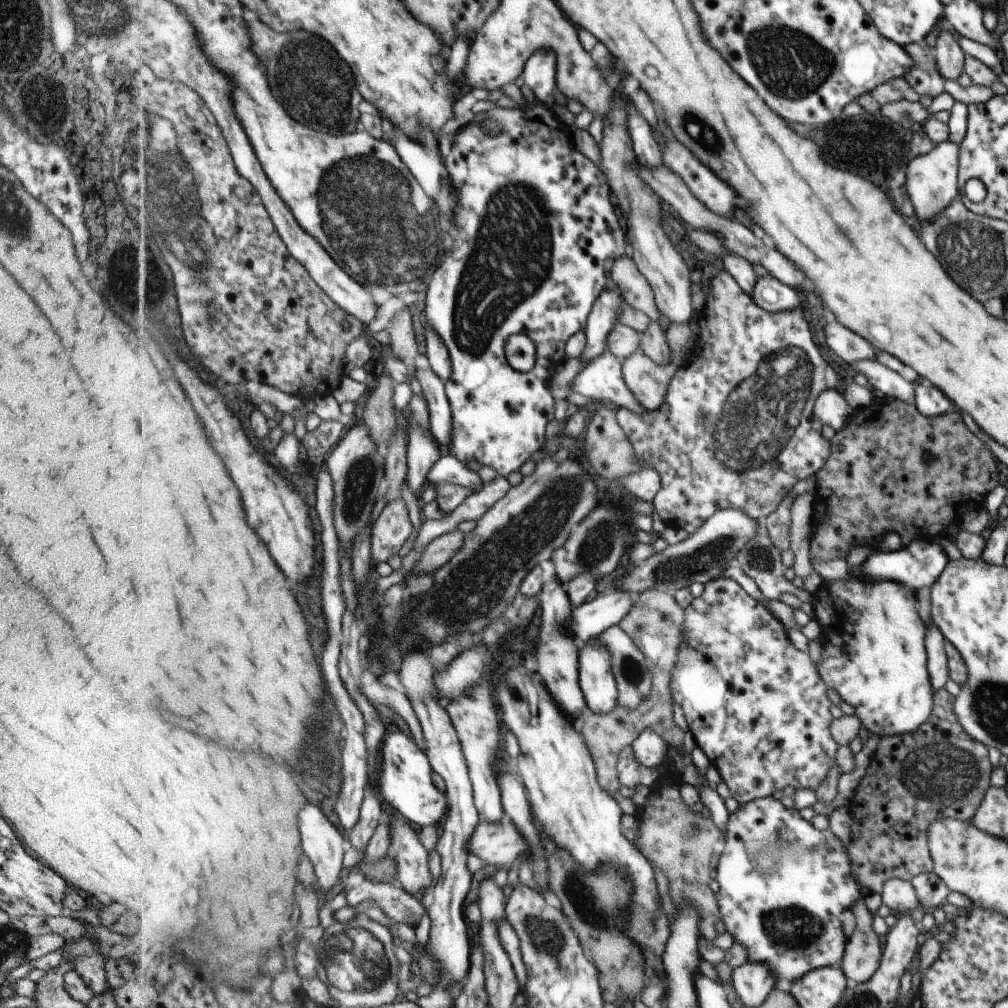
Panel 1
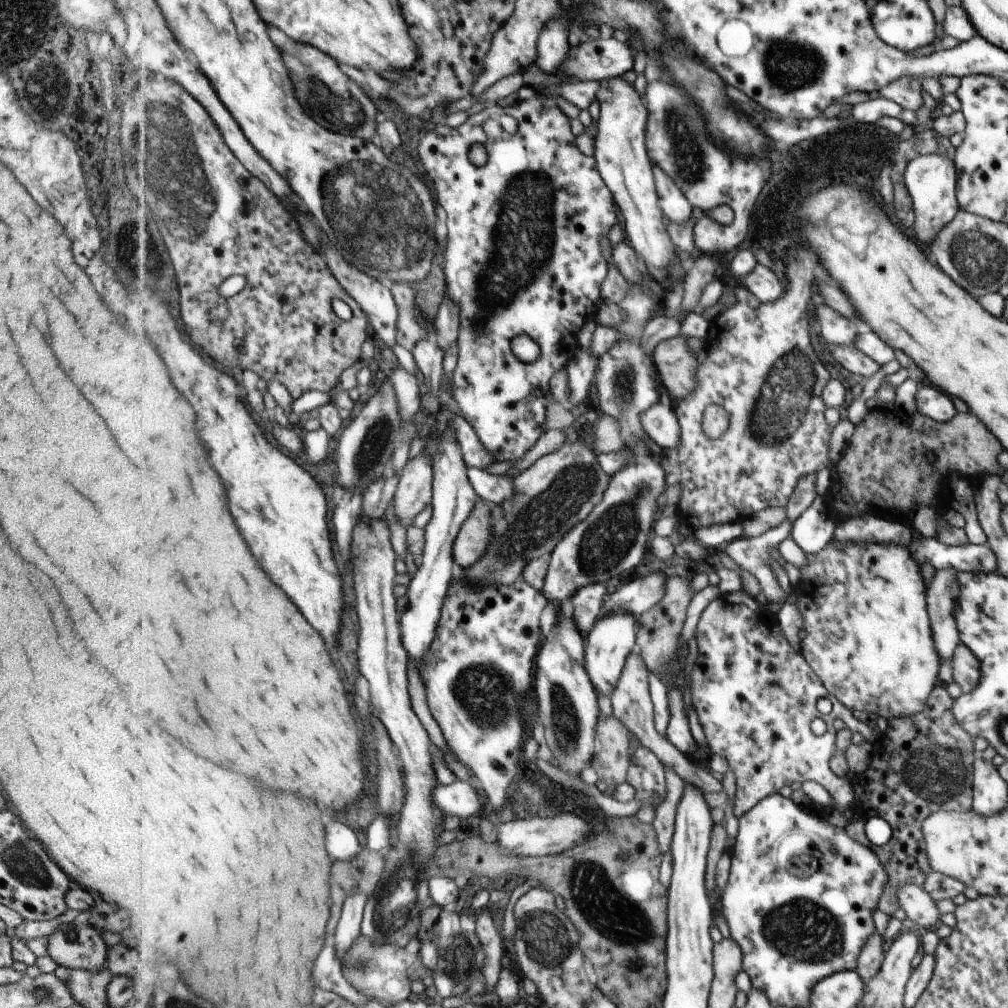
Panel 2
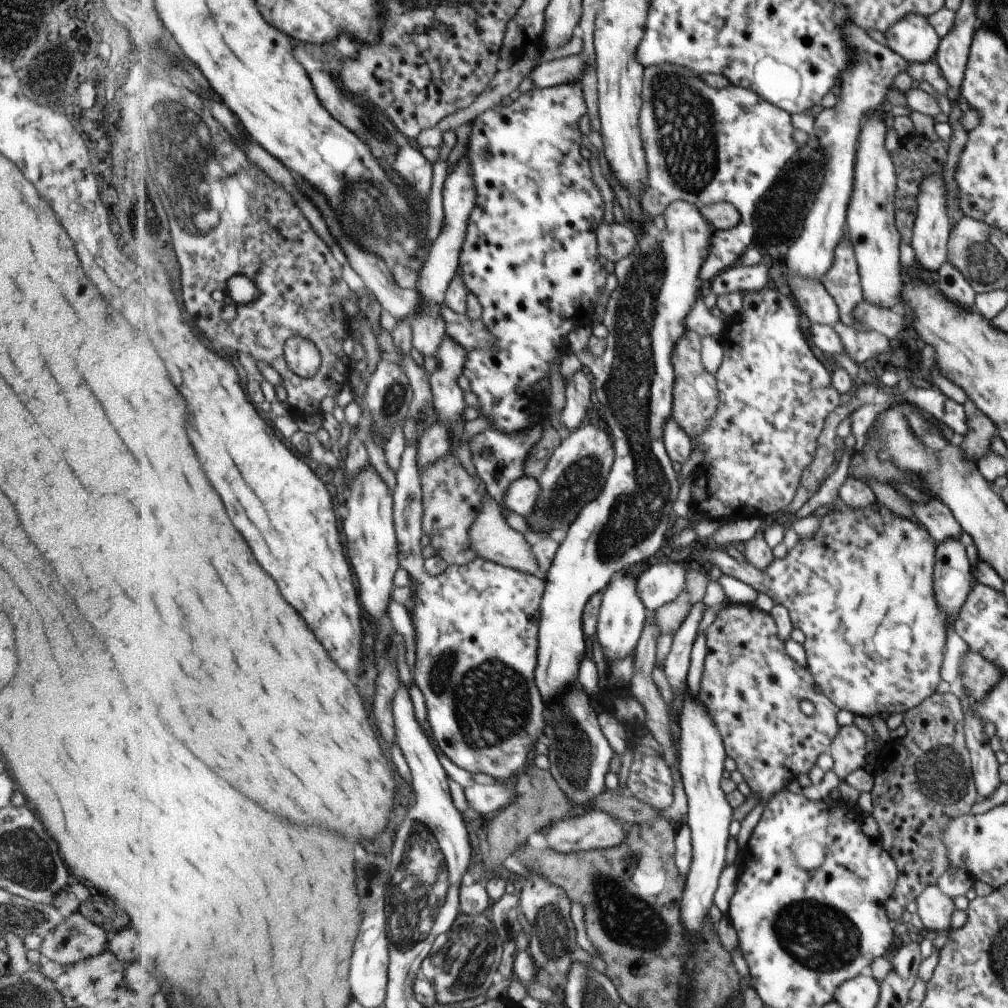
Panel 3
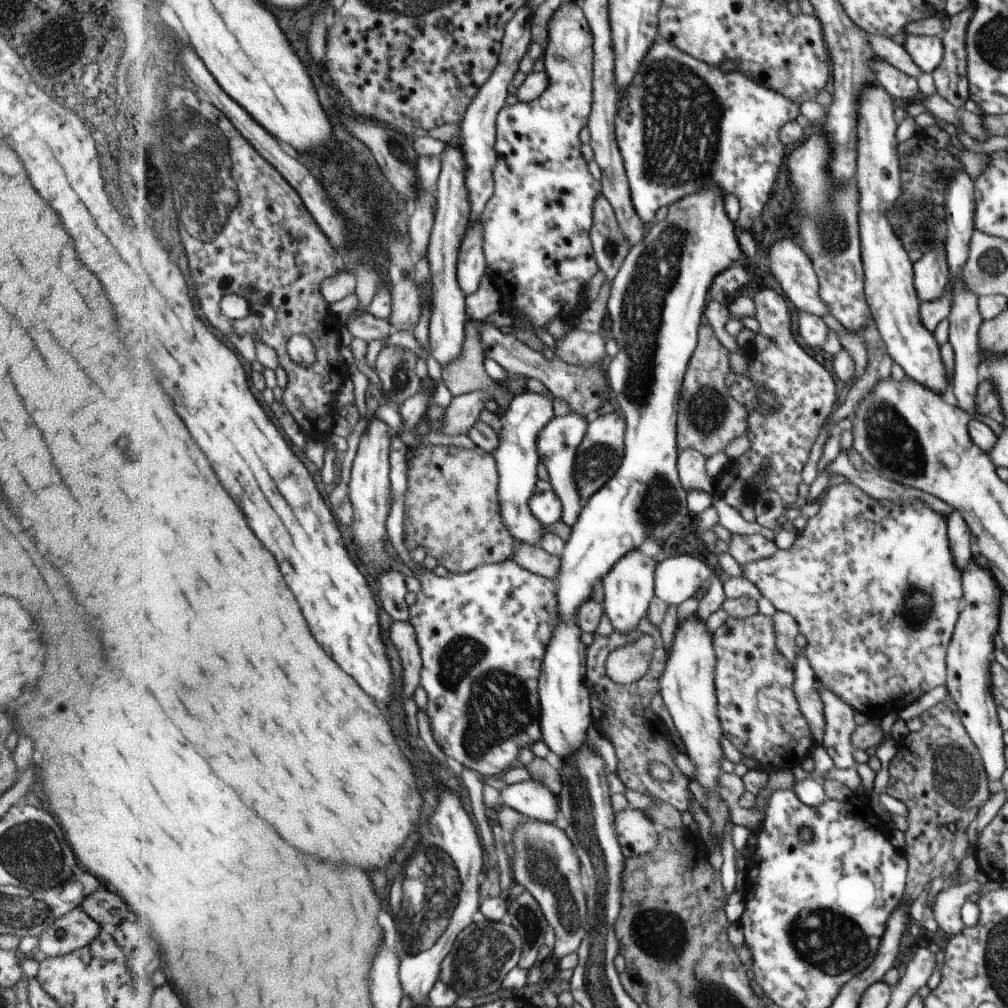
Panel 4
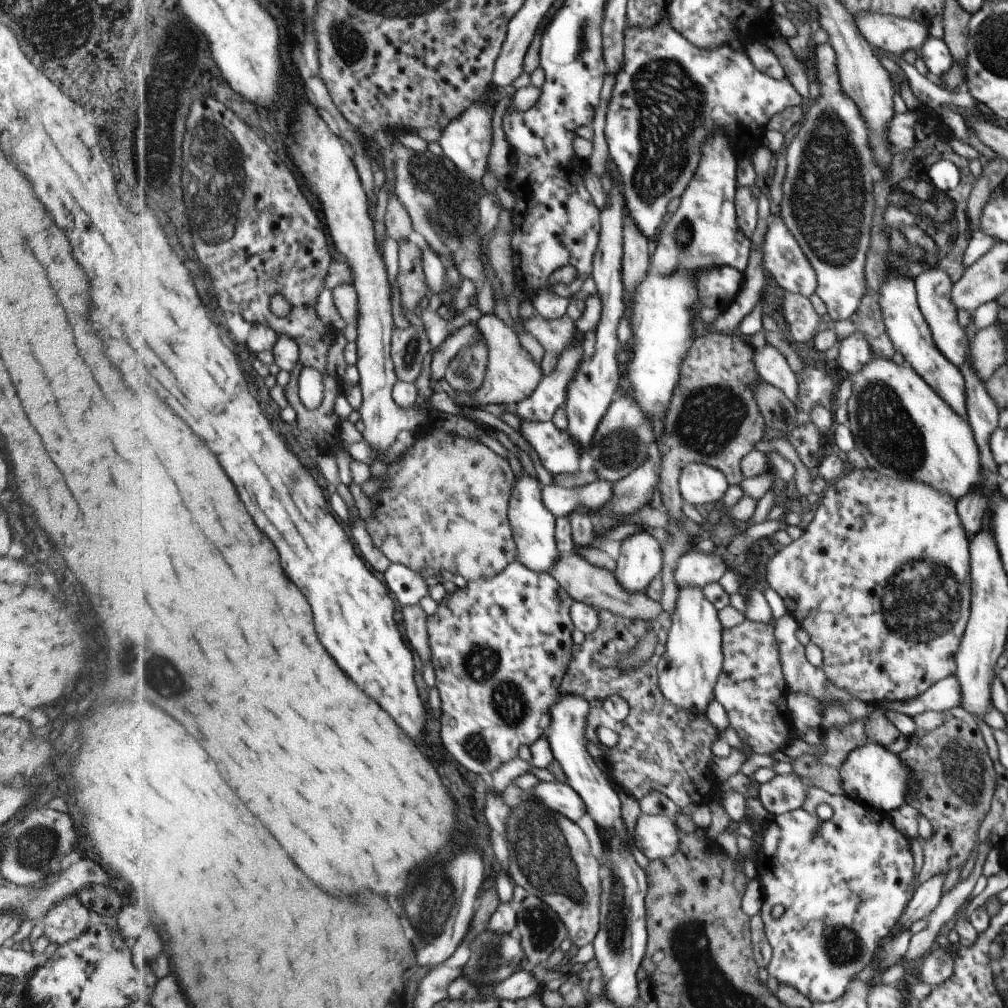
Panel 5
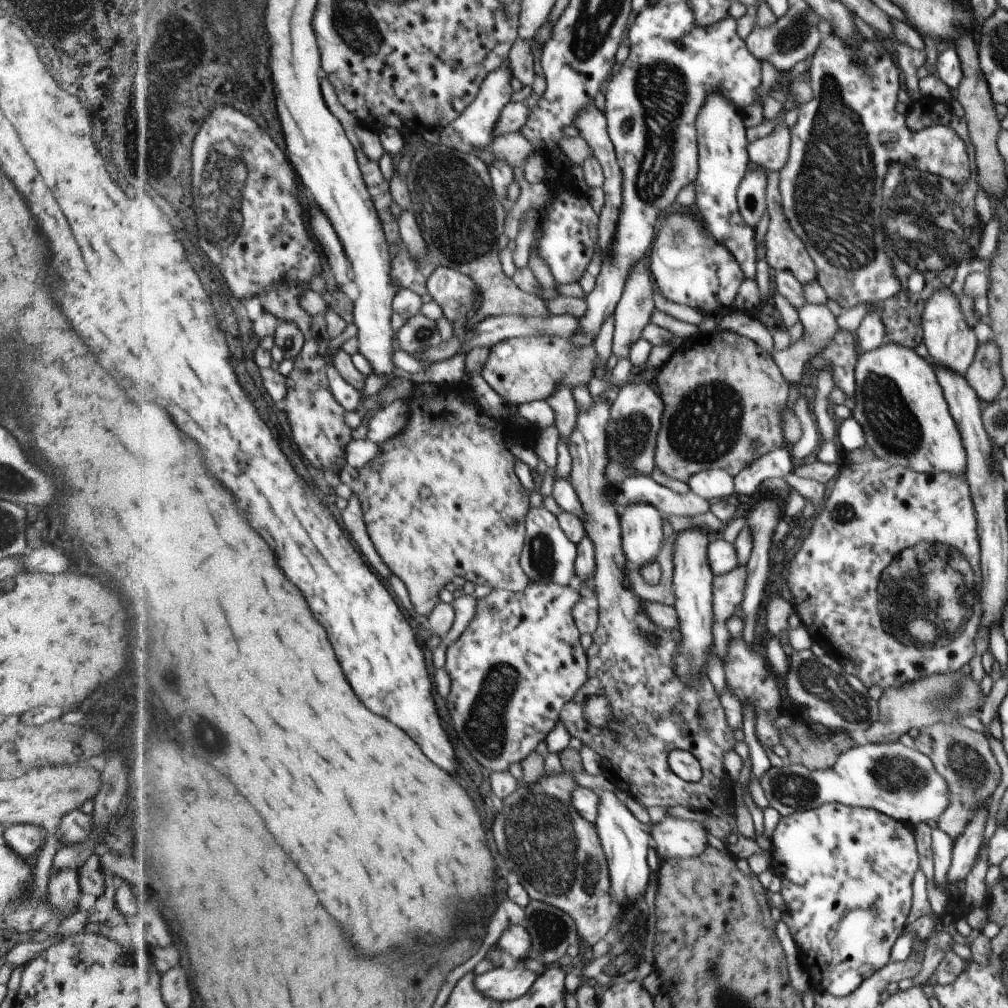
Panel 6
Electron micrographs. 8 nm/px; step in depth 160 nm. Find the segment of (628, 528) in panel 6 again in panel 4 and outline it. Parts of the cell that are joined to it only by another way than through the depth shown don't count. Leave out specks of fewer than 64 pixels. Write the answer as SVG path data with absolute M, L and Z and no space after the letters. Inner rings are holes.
M635 549L617 562L612 572L604 578L604 609L613 630L629 634L639 628L640 622L648 614L653 597L656 596L657 565L655 558L647 556L643 550Z

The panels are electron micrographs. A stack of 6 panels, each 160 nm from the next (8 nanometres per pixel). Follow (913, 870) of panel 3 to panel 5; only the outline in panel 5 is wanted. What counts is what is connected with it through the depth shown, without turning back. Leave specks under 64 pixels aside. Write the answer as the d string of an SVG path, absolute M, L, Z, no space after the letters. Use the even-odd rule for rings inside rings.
M961 706L953 707L943 713L945 720L941 726L930 731L917 727L908 737L907 748L899 753L913 774L912 793L908 794L906 804L919 810L930 822L933 830L931 840L924 846L927 856L920 870L919 883L927 882L937 874L946 874L948 870L957 870L958 866L965 866L965 862L973 858L973 850L977 850L979 824L992 808L996 788L1001 784L1001 774L997 774L993 769L987 744L983 743L983 736L979 731L977 718Z

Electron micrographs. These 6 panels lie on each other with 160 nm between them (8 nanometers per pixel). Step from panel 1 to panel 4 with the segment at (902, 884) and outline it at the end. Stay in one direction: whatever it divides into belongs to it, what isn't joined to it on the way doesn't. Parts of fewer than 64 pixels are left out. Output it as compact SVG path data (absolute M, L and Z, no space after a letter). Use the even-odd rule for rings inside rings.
M969 880L969 884L943 885L931 903L930 916L945 934L950 936L959 934L965 928L960 917L960 908L966 901L967 896L980 888L979 883Z

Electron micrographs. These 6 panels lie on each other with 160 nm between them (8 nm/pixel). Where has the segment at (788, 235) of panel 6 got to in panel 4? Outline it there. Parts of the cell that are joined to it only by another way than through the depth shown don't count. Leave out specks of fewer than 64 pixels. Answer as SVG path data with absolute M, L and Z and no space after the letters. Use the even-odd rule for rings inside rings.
M784 238L772 243L771 248L769 248L769 260L770 270L774 278L796 309L801 309L818 317L827 313L826 304L823 304L819 298L818 280L812 262L801 251L801 245L796 240Z

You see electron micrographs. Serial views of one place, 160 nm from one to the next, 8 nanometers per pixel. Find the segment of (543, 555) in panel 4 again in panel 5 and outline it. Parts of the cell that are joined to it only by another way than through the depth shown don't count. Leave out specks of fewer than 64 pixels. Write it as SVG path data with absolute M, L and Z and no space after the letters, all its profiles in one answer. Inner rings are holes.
M577 552L570 556L562 556L556 566L552 568L551 574L565 590L568 590L575 601L584 602L599 611L608 610L618 615L642 621L655 620L663 612L661 602L653 600L647 593L632 593L625 590L625 587L621 586L617 580L615 572L589 564Z

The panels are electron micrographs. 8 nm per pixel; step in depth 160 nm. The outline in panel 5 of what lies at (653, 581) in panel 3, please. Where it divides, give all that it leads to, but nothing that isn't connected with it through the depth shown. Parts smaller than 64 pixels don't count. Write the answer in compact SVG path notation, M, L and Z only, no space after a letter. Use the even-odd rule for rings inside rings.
M689 551L679 561L676 570L676 583L678 587L700 586L704 587L711 583L719 583L727 576L730 567L725 558L716 556L714 553Z

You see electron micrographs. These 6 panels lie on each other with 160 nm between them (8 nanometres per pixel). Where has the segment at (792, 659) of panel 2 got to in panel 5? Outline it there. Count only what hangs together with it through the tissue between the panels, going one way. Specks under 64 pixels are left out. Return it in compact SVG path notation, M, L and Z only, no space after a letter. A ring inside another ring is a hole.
M746 618L739 626L724 629L724 670L720 674L713 695L725 708L729 724L736 728L741 740L745 741L753 752L769 755L775 750L783 750L789 744L789 740L795 738L791 733L795 724L788 705L790 693L780 659L780 643L776 637L775 626Z

